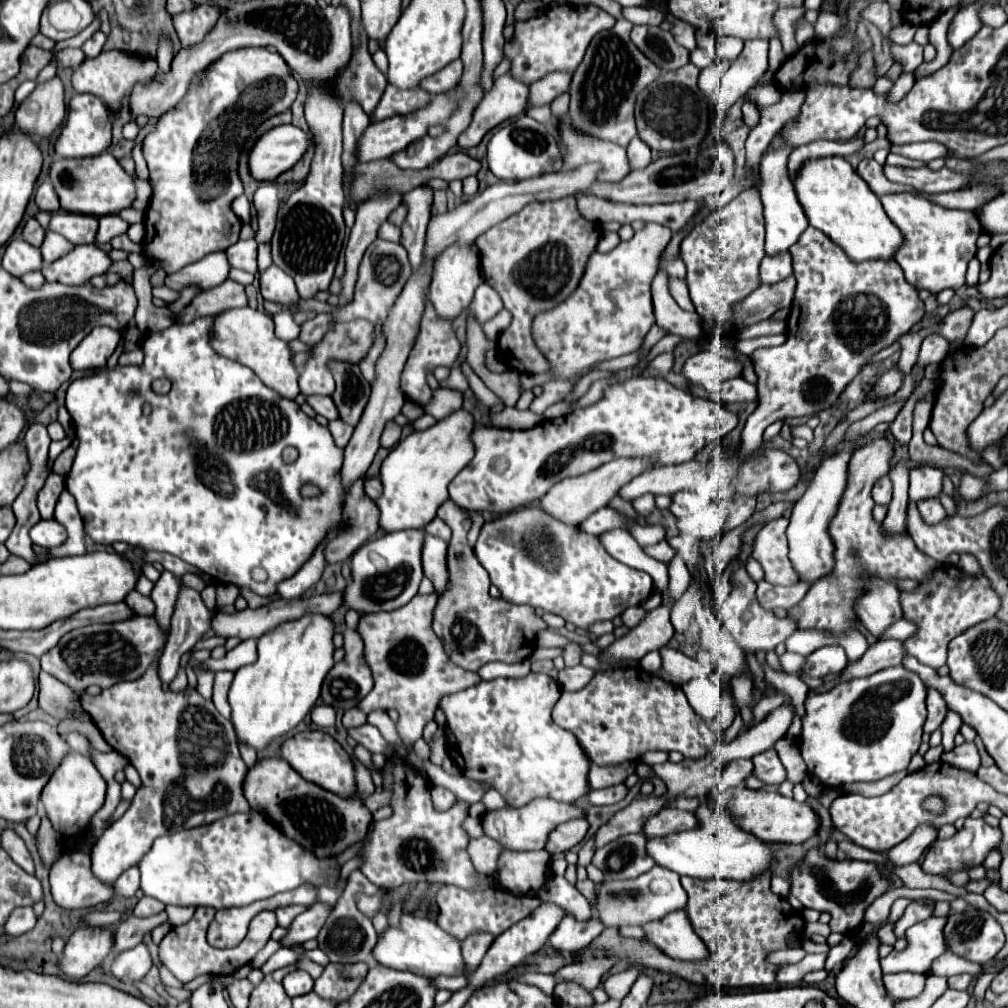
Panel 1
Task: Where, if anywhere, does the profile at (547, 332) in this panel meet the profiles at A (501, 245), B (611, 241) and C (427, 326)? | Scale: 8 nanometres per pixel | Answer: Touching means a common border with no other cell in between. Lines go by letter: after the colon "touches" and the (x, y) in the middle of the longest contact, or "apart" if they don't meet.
A: touches (552, 308)
B: touches (609, 250)
C: apart

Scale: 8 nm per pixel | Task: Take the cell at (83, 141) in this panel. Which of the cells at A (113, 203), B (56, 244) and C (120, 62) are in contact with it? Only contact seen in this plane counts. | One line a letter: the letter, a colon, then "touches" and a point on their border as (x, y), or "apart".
A: touches (80, 157)
B: apart
C: touches (92, 94)

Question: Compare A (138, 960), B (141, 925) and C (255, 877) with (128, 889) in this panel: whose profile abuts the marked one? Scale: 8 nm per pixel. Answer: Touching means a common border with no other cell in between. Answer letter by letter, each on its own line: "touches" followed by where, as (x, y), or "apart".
A: apart
B: apart
C: touches (139, 876)

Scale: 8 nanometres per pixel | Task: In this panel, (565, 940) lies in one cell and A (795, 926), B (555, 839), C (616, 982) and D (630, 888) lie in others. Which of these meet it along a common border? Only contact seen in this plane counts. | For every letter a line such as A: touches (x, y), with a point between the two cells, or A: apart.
A: touches (596, 937)
B: apart
C: apart
D: touches (599, 920)

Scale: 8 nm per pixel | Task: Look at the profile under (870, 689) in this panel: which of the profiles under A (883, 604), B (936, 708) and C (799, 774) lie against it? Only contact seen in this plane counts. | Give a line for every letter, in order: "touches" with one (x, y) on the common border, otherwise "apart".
A: apart
B: touches (925, 709)
C: touches (802, 759)

